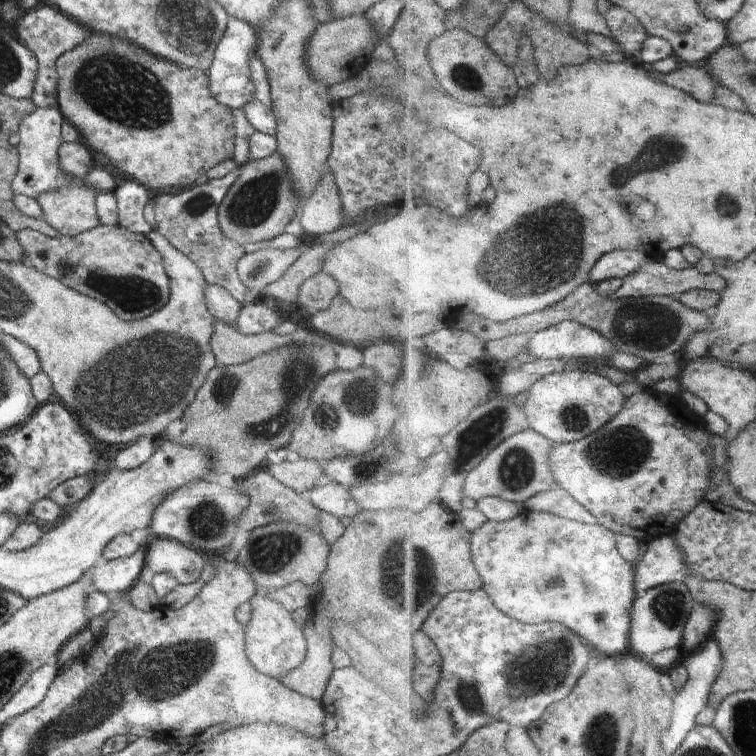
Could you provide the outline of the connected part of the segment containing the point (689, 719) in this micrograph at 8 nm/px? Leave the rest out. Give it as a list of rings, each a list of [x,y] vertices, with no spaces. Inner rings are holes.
[[[716,640],[702,642],[702,646],[698,646],[696,650],[692,650],[686,656],[686,666],[689,670],[689,679],[675,696],[676,706],[673,721],[669,730],[664,732],[668,752],[674,752],[684,744],[686,737],[696,726],[696,716],[709,704],[714,681],[717,680],[718,674],[721,672],[720,668],[722,668],[722,650],[720,650],[718,642]]]

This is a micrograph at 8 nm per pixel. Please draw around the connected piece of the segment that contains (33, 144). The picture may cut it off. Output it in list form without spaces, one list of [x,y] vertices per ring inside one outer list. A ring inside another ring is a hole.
[[[58,108],[36,109],[32,114],[25,116],[20,121],[20,142],[17,145],[19,165],[13,180],[13,193],[34,197],[38,194],[69,185],[74,179],[70,179],[60,169],[58,164],[58,145],[62,143],[61,126],[65,121]]]

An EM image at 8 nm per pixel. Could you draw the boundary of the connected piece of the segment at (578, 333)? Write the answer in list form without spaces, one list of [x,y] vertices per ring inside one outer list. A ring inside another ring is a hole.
[[[564,322],[560,326],[538,332],[530,340],[528,352],[538,358],[562,356],[600,356],[612,350],[612,342],[602,338],[588,326],[578,322]]]

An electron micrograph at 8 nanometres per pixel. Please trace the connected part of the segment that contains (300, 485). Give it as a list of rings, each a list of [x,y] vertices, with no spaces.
[[[302,458],[294,462],[282,459],[282,464],[268,464],[265,470],[284,486],[303,495],[317,485],[316,482],[323,473],[321,464],[315,459]]]

